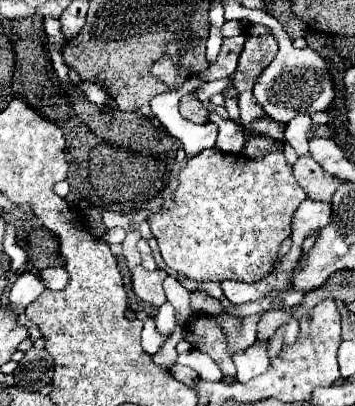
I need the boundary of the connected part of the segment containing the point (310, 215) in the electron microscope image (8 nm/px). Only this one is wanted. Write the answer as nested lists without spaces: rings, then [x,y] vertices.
[[[305,198],[293,214],[293,232],[291,232],[293,248],[291,250],[301,252],[301,242],[307,238],[307,232],[323,230],[329,222],[331,222],[331,204]]]

